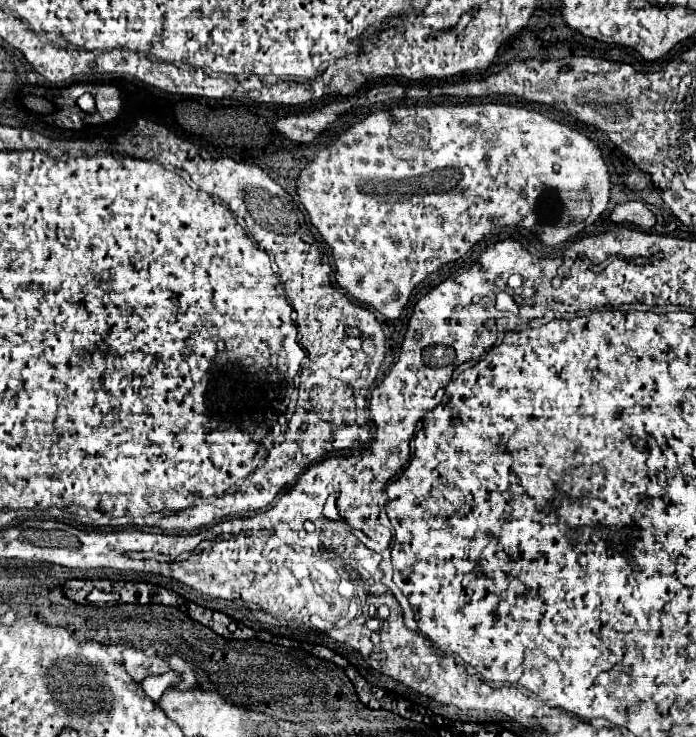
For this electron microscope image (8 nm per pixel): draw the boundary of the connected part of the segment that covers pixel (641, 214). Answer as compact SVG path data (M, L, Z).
M628 201L628 203L618 205L612 211L610 219L614 223L632 223L632 225L638 225L642 229L650 229L656 223L656 217L642 201Z

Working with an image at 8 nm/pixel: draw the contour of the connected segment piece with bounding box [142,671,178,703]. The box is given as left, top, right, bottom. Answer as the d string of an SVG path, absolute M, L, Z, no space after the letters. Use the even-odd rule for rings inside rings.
M168 671L166 675L146 677L146 681L142 681L142 687L144 687L146 695L158 703L160 697L162 697L162 693L170 687L170 681L176 681L176 679L178 679L178 675L172 673L172 671Z

